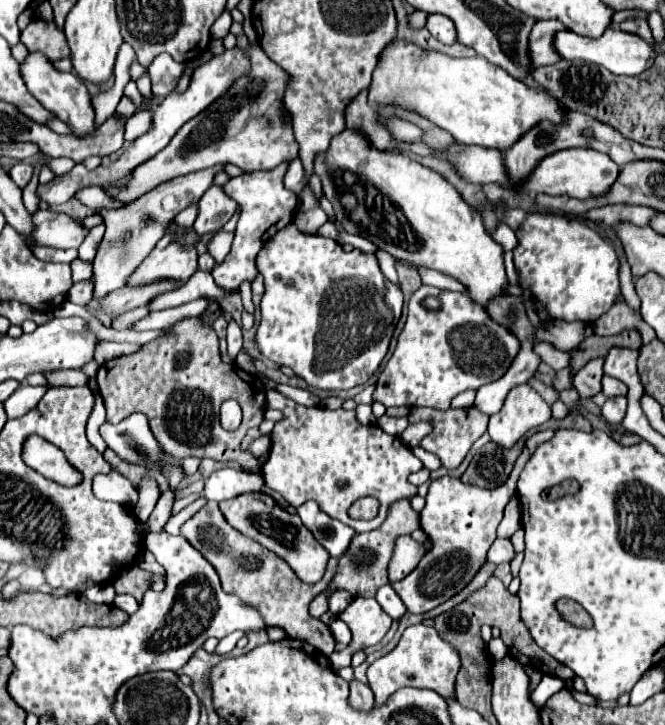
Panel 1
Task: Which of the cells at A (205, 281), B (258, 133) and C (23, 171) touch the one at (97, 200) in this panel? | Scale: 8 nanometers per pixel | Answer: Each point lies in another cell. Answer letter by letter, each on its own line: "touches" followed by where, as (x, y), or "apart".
A: apart
B: touches (113, 198)
C: apart

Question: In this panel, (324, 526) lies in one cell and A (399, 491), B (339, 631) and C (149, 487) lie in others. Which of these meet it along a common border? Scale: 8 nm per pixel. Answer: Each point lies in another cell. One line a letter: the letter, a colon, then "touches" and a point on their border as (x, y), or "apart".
A: touches (329, 515)
B: apart
C: apart

